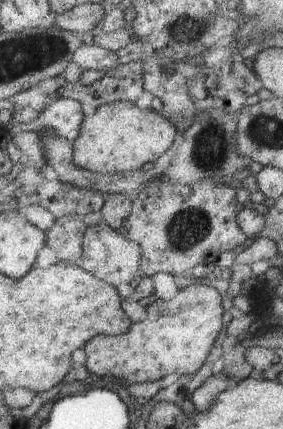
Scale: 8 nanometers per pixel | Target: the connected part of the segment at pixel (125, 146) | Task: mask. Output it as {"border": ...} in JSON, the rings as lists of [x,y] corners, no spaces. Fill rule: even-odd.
{"border":[[[130,101],[106,104],[82,124],[80,138],[73,143],[74,162],[86,171],[117,174],[139,170],[144,164],[161,163],[170,145],[179,141],[177,128],[163,114],[142,110]]]}

